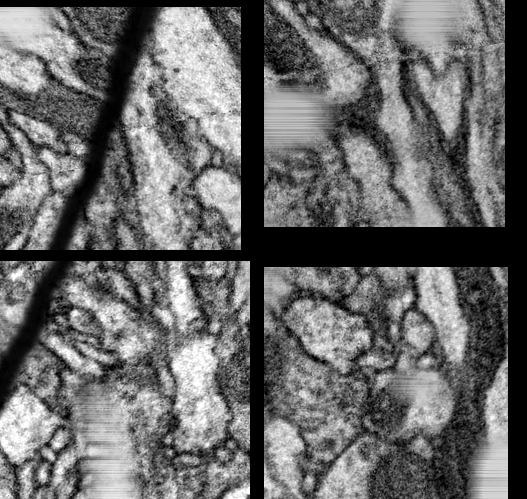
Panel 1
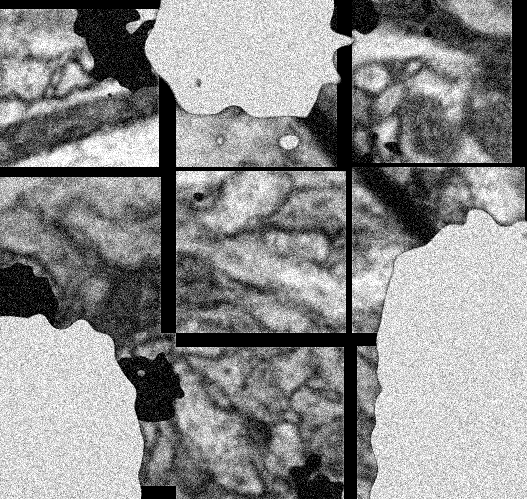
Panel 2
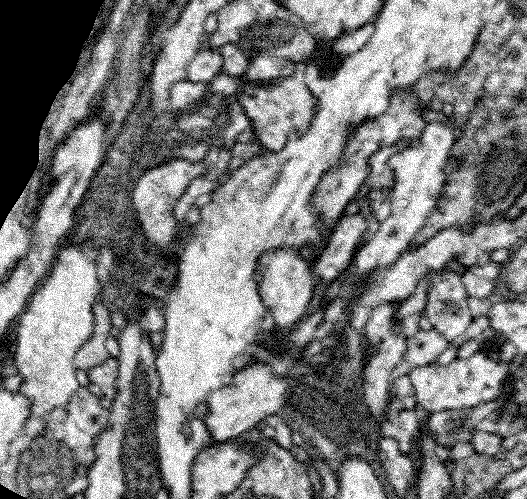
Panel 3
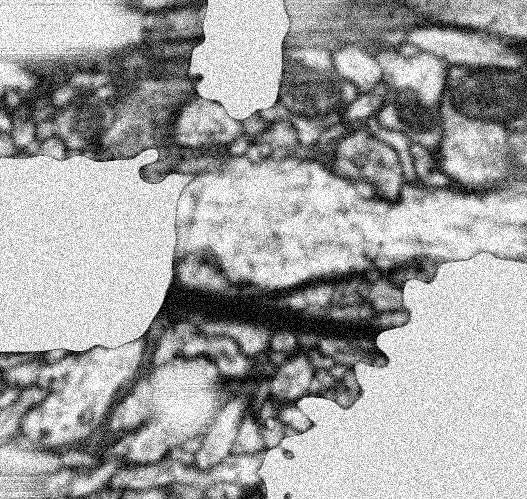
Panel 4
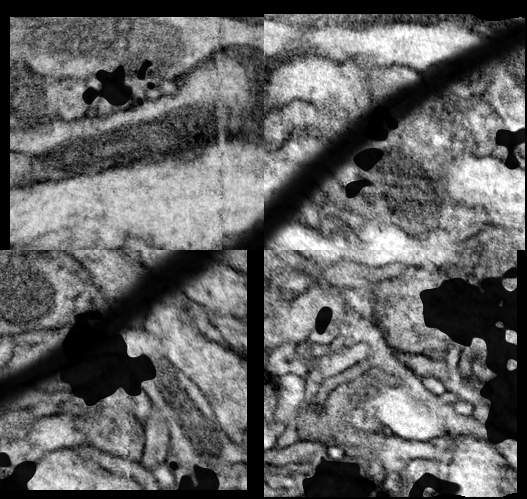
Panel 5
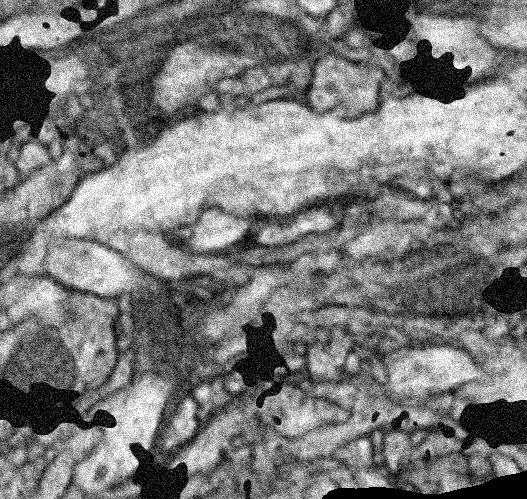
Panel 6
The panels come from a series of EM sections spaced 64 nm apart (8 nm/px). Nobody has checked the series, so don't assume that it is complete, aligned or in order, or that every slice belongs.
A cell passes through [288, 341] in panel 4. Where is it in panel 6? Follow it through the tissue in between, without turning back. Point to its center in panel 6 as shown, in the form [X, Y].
[304, 333]

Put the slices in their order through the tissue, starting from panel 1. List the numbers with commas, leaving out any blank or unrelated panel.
1, 5, 2, 3, 6, 4

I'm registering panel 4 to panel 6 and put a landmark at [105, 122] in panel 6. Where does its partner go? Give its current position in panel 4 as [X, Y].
[130, 137]

